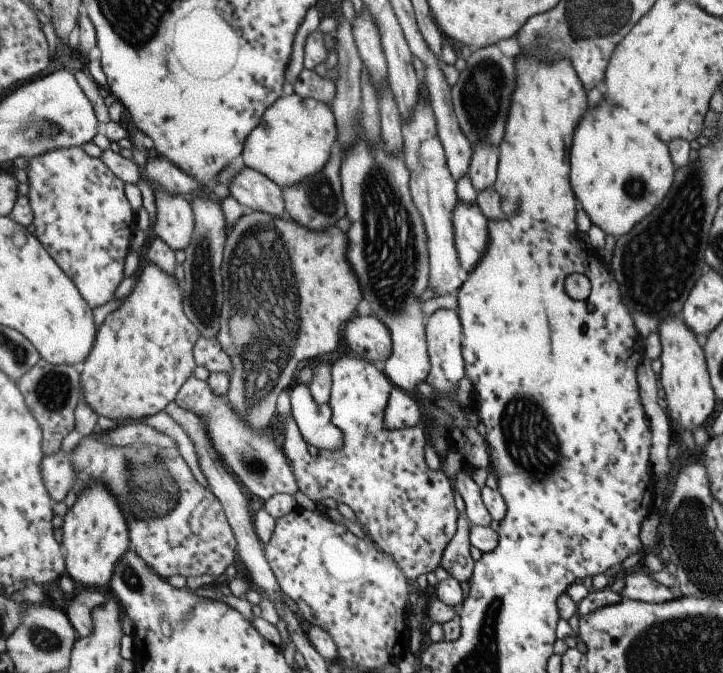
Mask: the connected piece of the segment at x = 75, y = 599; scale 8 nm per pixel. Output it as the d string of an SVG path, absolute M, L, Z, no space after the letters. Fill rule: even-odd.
M75 587L64 614L79 637L91 634L91 612L103 602L103 594L95 588Z

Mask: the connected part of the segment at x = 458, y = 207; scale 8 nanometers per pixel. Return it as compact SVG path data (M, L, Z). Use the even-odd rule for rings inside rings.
M457 198L451 218L453 246L457 252L457 262L465 272L471 272L485 254L489 242L485 220L477 204L465 204Z

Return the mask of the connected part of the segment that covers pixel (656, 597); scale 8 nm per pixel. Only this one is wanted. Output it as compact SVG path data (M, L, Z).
M643 569L625 575L624 586L619 594L622 598L645 603L661 604L674 599L670 588L654 581Z

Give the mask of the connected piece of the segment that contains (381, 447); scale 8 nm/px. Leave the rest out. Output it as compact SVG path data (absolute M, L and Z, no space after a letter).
M341 356L330 365L331 388L328 404L331 422L343 434L343 446L339 450L319 450L311 456L300 432L291 417L276 412L275 418L282 429L282 451L289 461L295 482L309 500L317 502L331 498L336 503L349 506L358 520L358 525L375 545L388 554L409 580L421 574L433 572L440 566L445 547L457 530L459 514L453 505L453 487L441 470L430 470L425 465L423 448L428 435L421 425L401 430L387 430L383 422L383 410L391 394L389 379L369 361L351 356Z

